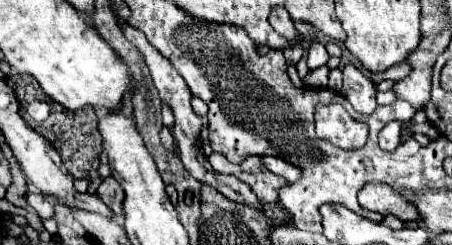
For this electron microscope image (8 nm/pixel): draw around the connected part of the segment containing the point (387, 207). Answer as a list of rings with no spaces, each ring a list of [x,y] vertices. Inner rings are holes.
[[[366,183],[366,187],[362,187],[358,193],[358,201],[368,211],[376,211],[380,215],[396,215],[404,223],[418,221],[418,209],[410,207],[410,203],[402,203],[404,199],[398,197],[390,185]]]

